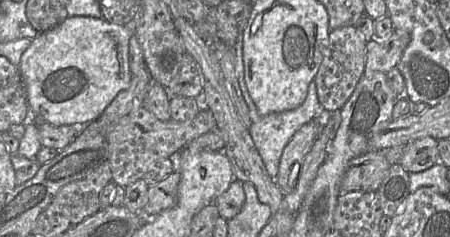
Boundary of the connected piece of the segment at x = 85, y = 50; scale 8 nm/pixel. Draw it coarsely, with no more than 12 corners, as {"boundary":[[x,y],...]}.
{"boundary":[[67,17],[19,70],[31,121],[80,133],[129,88],[131,26]]}

